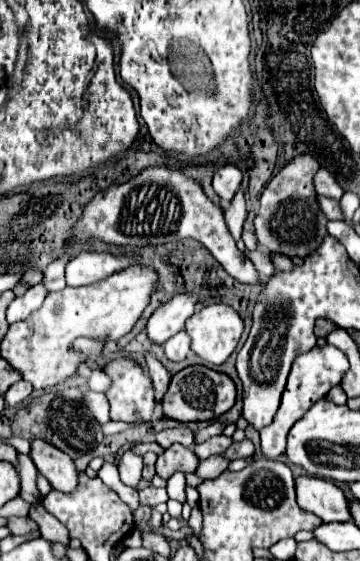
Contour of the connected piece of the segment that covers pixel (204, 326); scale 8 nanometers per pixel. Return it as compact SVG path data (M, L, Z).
M218 303L196 311L186 321L186 329L192 337L192 351L200 355L202 361L220 365L236 349L244 323L230 305Z

